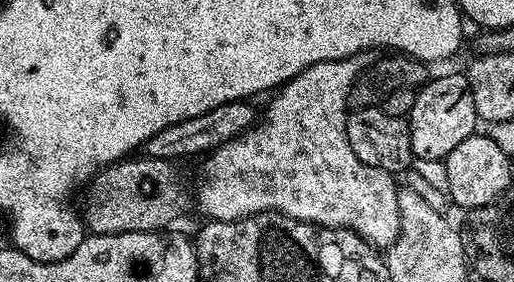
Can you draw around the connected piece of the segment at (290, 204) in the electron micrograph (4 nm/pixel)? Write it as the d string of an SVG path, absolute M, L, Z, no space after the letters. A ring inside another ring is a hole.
M365 55L349 56L308 66L269 97L270 105L257 123L213 149L205 157L198 192L196 188L196 208L203 212L203 217L232 222L257 212L282 212L324 228L348 228L379 250L393 246L400 230L400 184L394 181L395 173L360 162L346 133L350 95L353 92L355 95L356 85L368 64L366 59Z

